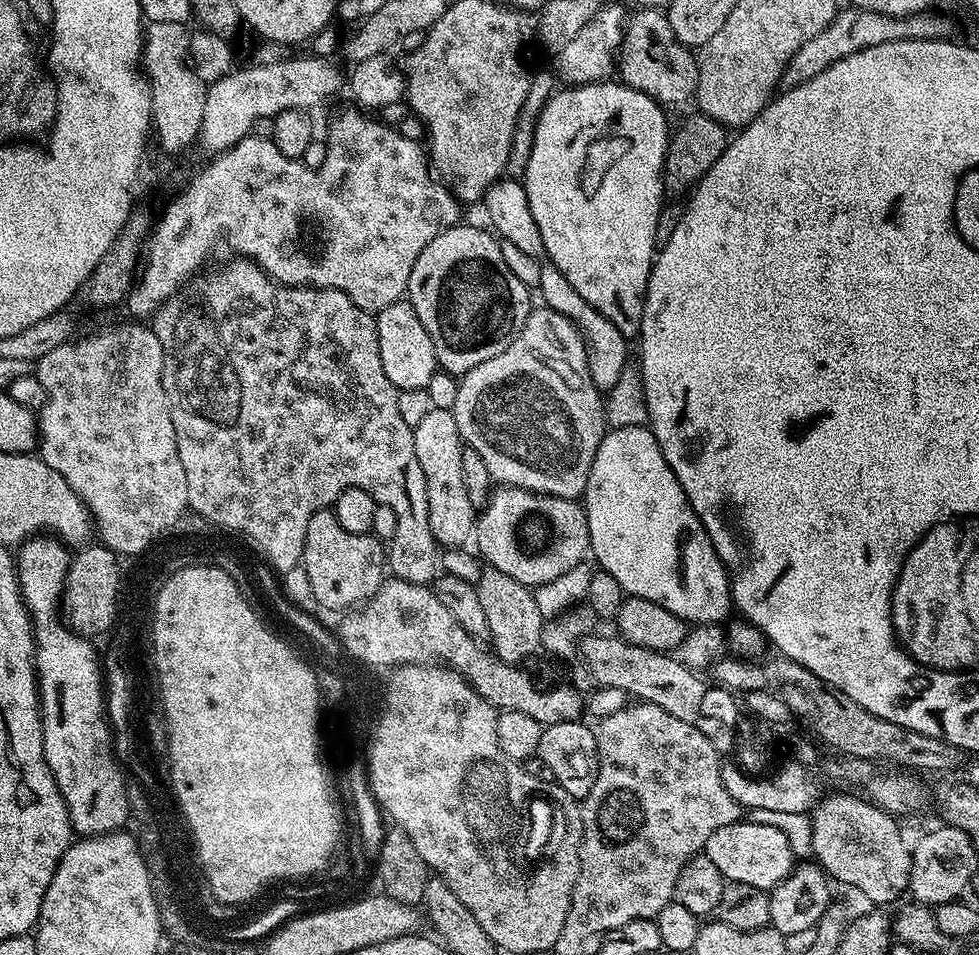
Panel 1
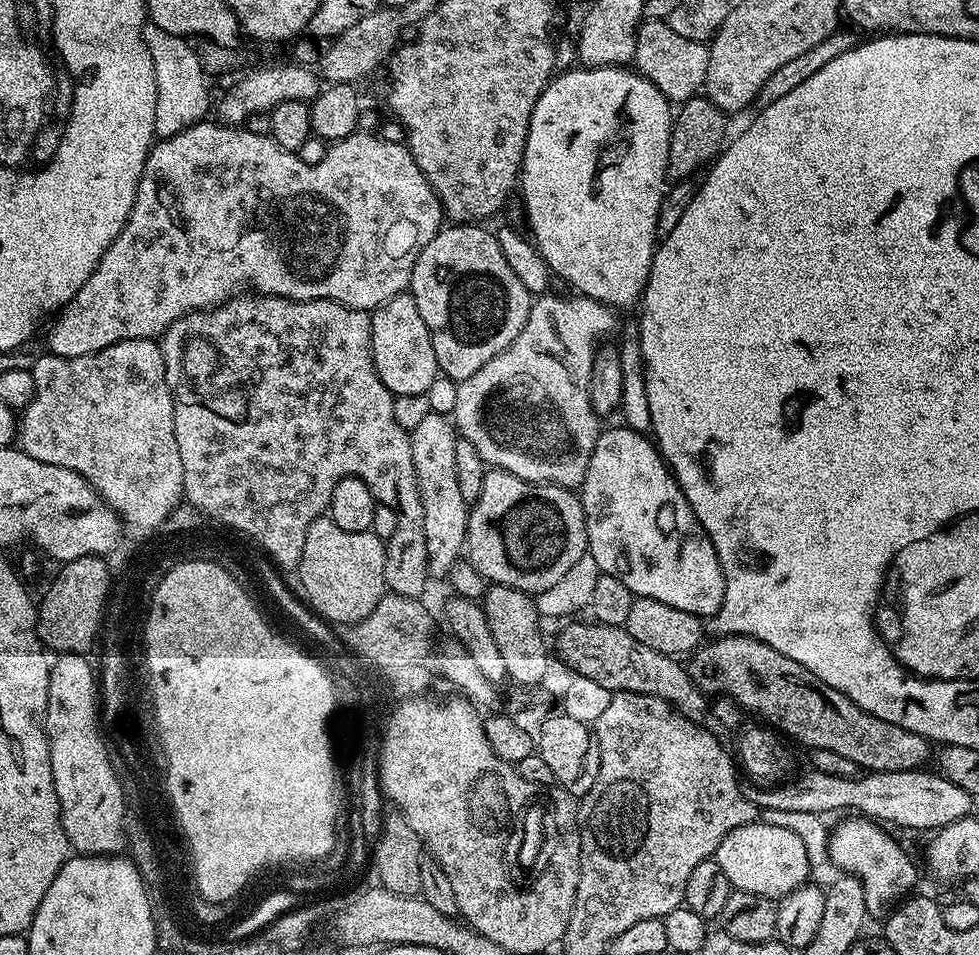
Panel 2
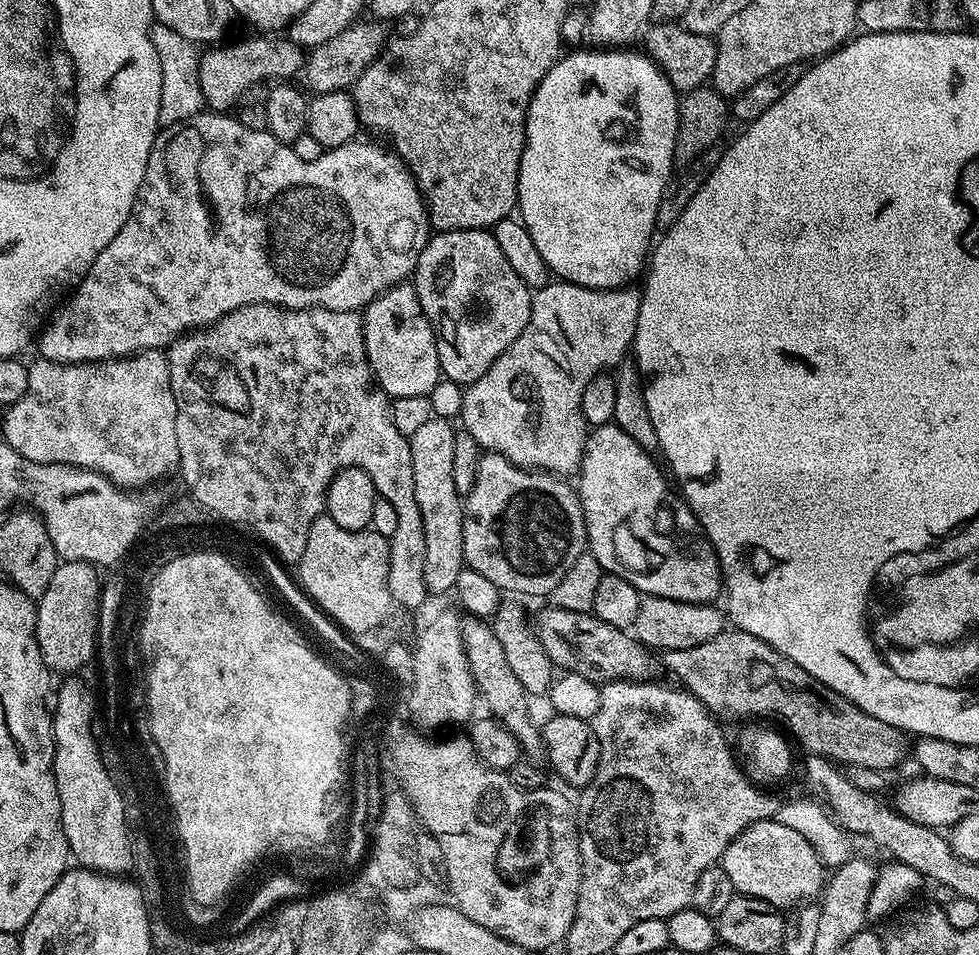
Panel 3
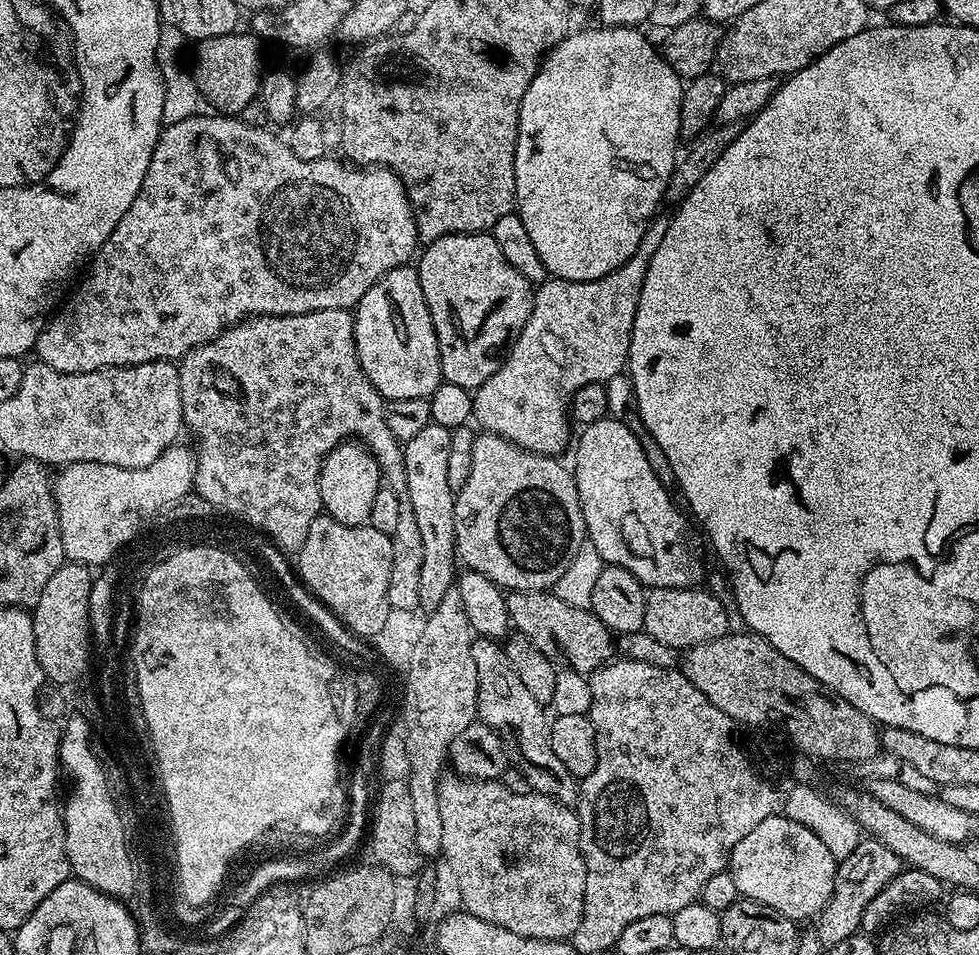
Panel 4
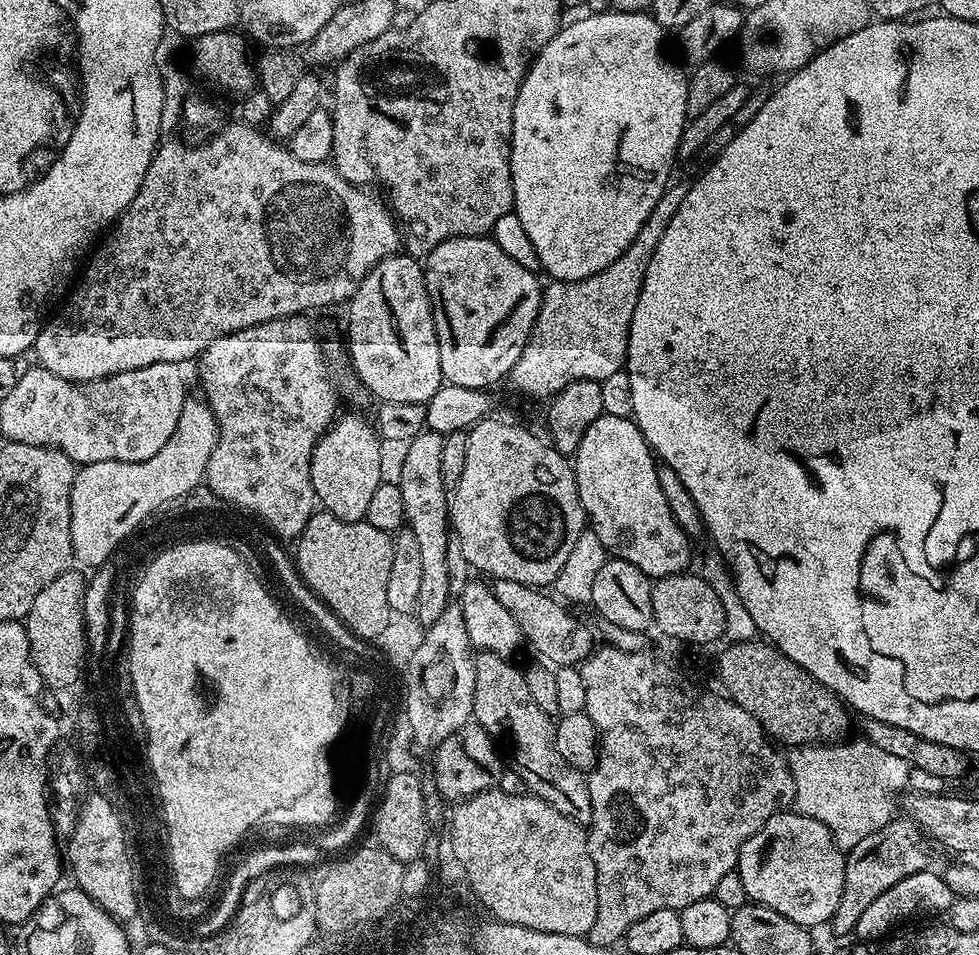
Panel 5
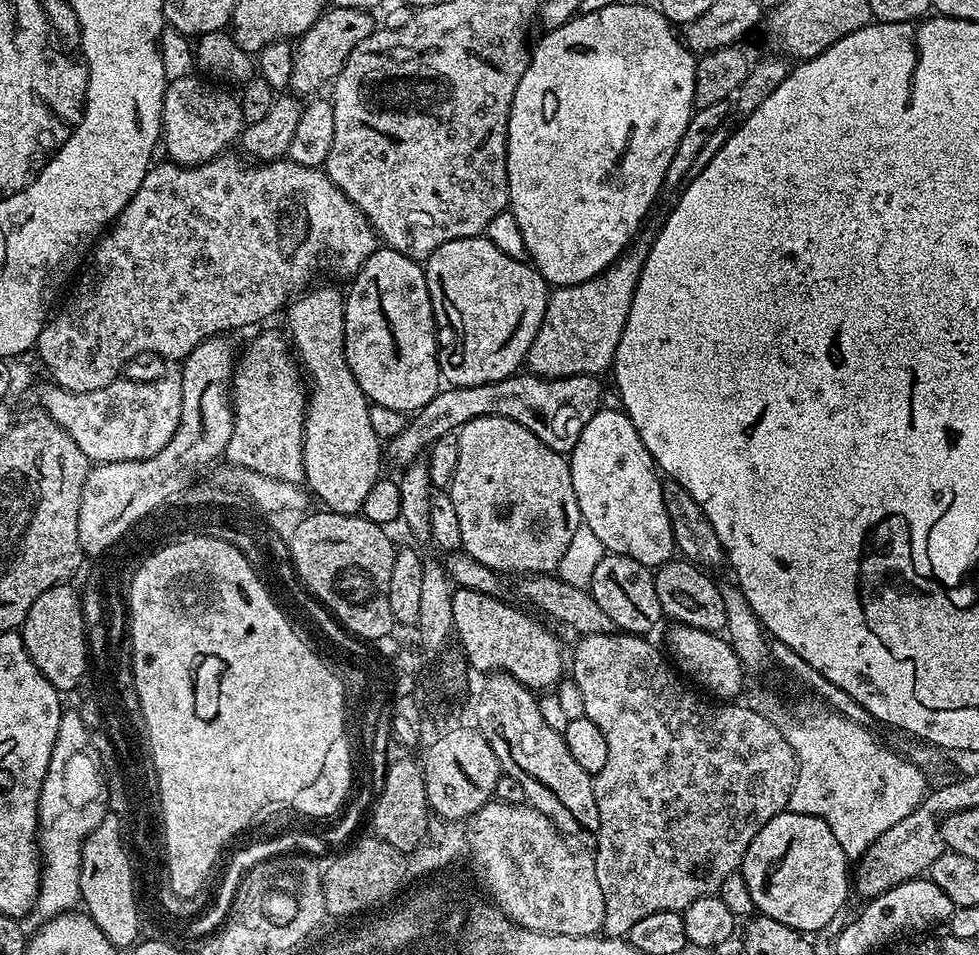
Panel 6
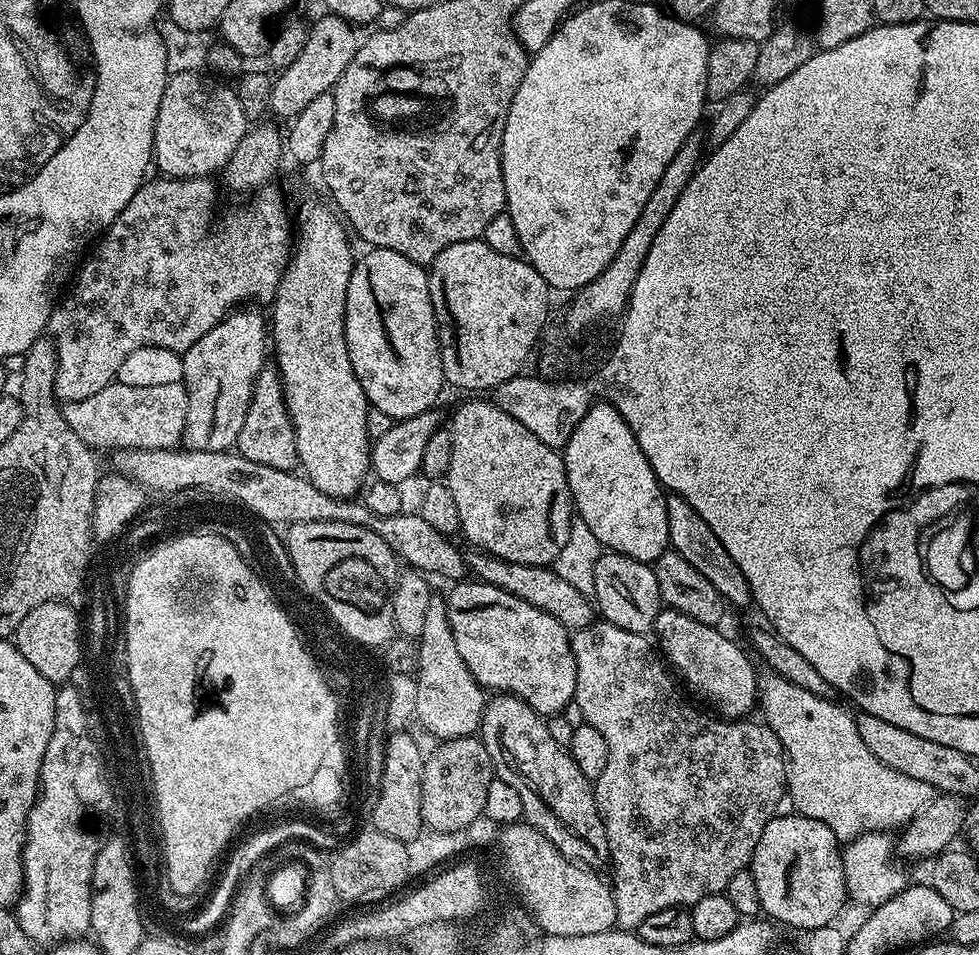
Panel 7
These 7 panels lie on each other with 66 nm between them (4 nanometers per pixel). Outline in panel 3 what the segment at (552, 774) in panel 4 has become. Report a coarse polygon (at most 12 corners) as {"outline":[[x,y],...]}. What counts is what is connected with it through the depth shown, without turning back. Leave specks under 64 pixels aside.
{"outline":[[460,616],[462,646],[483,707],[523,755],[544,756],[529,697],[491,623]]}

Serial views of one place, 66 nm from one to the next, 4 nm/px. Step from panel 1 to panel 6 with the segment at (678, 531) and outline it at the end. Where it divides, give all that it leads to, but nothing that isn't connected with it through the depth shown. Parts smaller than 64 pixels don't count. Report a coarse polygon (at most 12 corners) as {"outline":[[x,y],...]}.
{"outline":[[601,407],[570,463],[583,527],[653,570],[677,549],[662,476]]}

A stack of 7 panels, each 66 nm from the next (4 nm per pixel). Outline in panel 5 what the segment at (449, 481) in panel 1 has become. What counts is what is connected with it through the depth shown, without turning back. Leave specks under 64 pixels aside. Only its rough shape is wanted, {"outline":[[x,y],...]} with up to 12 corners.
{"outline":[[442,436],[403,450],[398,483],[424,567],[414,616],[427,626],[450,602],[450,492]]}

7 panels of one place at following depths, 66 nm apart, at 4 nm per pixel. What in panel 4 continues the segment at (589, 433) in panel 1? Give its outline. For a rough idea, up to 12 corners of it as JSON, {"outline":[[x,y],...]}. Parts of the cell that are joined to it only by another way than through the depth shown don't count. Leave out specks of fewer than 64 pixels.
{"outline":[[666,238],[597,280],[549,278],[500,369],[471,393],[484,432],[554,457],[570,405],[625,371]]}

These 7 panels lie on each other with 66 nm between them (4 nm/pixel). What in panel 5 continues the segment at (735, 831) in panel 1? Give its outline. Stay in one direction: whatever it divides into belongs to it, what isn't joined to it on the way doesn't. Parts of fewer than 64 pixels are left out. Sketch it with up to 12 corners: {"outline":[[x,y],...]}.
{"outline":[[795,810],[744,843],[751,903],[803,928],[838,910],[845,853]]}

